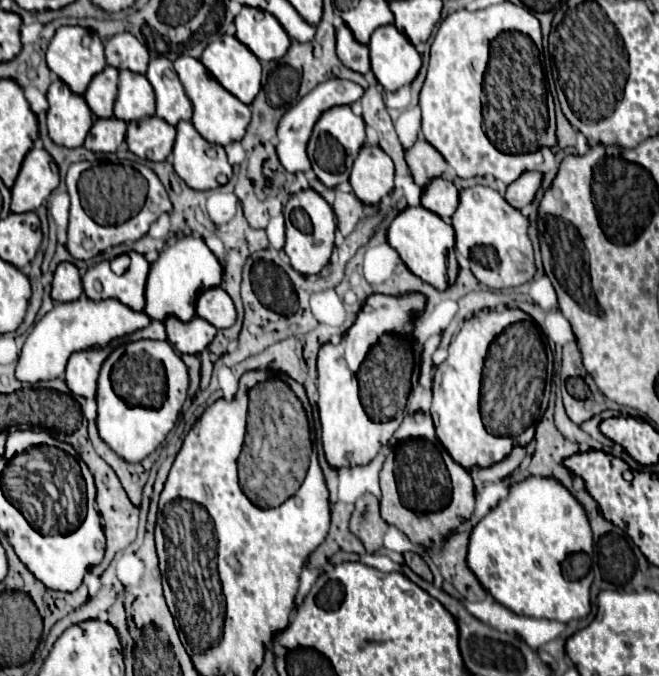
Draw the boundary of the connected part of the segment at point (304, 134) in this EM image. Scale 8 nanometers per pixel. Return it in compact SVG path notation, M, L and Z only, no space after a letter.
M333 78L333 80L327 80L327 82L321 82L319 86L315 86L307 96L303 96L295 106L291 106L287 110L287 114L283 114L283 118L279 120L279 126L277 126L277 156L279 156L279 162L283 164L283 168L287 172L305 172L305 170L311 170L311 162L307 158L307 142L309 142L309 136L311 136L311 130L315 126L315 122L319 120L319 116L333 108L333 106L341 106L341 104L351 104L355 100L359 100L363 96L363 88L351 80L341 80L341 78Z

